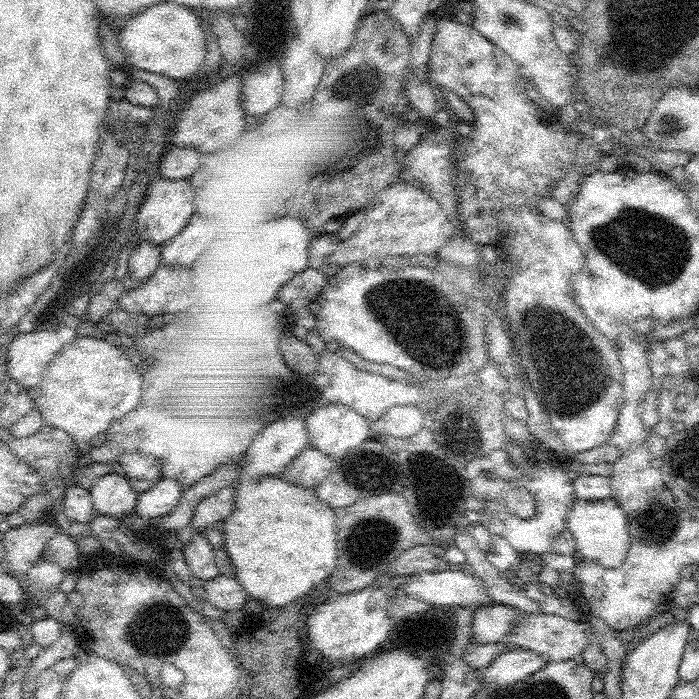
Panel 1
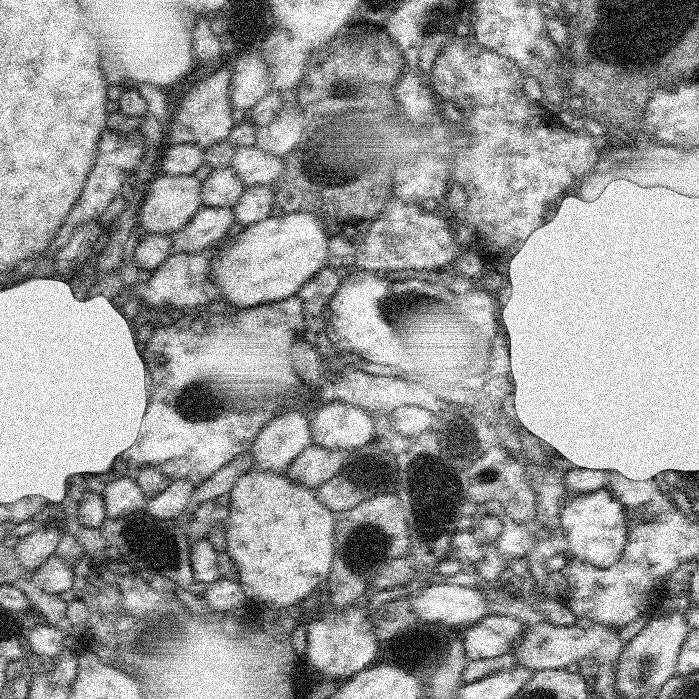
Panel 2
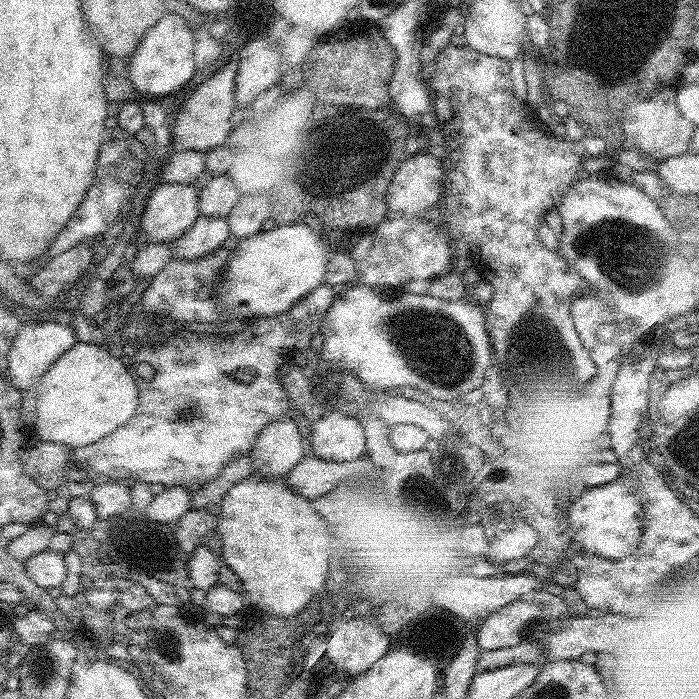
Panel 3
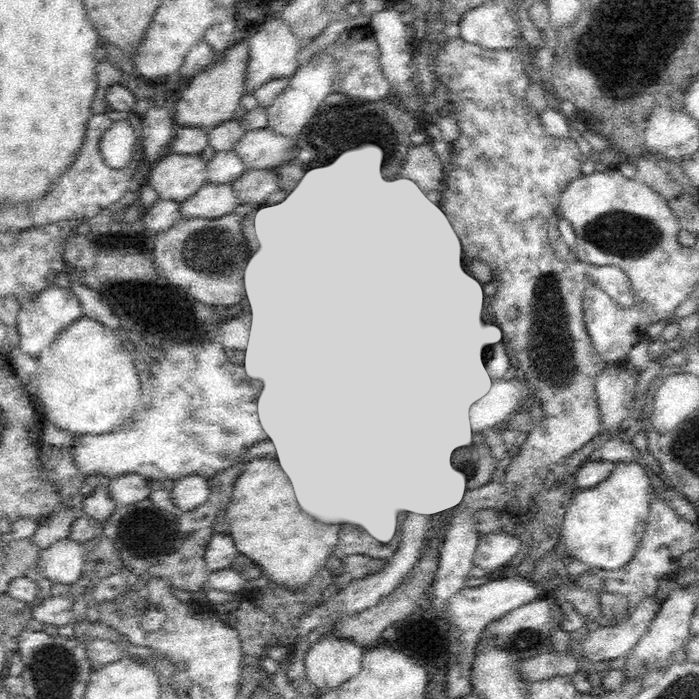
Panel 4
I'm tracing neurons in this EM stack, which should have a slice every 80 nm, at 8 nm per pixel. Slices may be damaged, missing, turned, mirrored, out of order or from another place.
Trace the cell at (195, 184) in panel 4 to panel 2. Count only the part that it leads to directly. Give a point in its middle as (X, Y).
(171, 201)

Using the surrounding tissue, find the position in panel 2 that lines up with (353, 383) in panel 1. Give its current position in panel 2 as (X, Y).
(357, 384)

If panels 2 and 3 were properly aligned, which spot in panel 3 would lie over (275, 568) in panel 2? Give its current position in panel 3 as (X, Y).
(272, 581)

